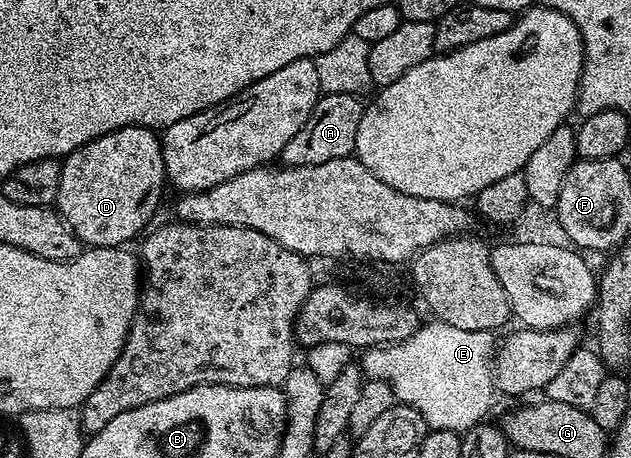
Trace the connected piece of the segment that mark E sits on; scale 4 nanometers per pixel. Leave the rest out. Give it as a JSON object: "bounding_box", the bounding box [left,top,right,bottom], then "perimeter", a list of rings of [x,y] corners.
{"bounding_box":[360,320,496,434],"perimeter":[[[430,320],[404,341],[365,349],[360,367],[367,379],[388,382],[397,401],[414,407],[429,429],[462,434],[483,421],[482,415],[496,397],[491,365],[493,338],[491,331],[469,332]]]}

